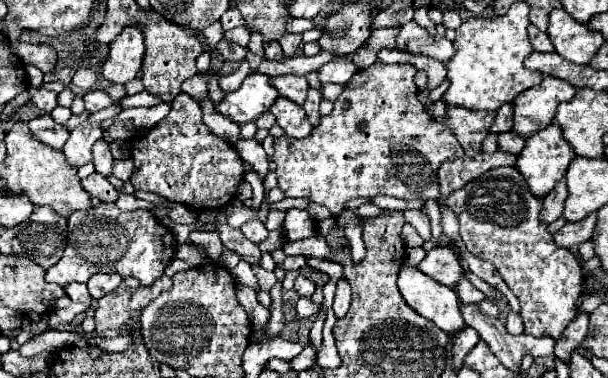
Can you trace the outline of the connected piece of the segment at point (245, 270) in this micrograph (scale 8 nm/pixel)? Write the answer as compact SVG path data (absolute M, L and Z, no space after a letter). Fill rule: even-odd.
M240 260L238 262L238 266L232 270L232 276L234 276L236 282L240 282L244 286L250 286L250 288L254 288L258 292L256 276L254 276L254 272L252 272L252 268L250 268L250 264L246 260Z

